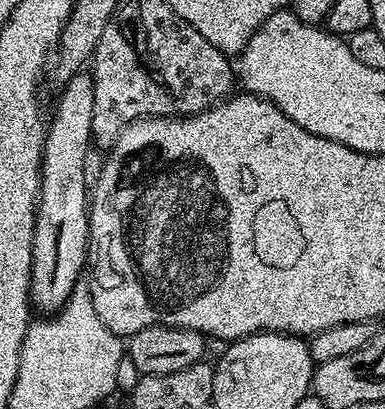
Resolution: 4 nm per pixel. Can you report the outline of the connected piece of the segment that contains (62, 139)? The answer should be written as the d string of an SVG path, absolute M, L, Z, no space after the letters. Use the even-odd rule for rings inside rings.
M80 71L67 80L62 86L59 102L55 105L55 118L50 118L47 128L47 139L43 144L43 189L39 193L39 212L35 215L35 250L33 251L33 263L31 264L31 303L36 310L44 309L42 312L47 315L54 315L67 300L69 295L80 284L82 275L85 273L85 266L89 261L89 177L87 181L87 152L93 149L93 138L91 135L91 124L93 123L93 79L90 72Z

